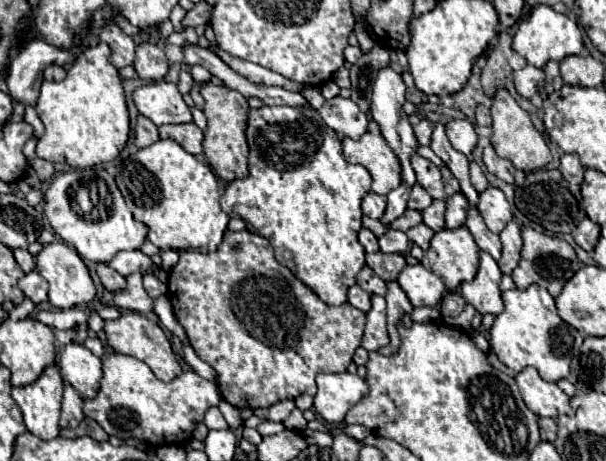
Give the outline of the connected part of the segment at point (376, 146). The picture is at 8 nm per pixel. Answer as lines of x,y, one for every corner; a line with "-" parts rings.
366,131
358,141
344,139
344,159
348,163
358,163
366,167
372,175
372,191
378,195
388,195
392,189
402,183
400,175
400,161
390,151
388,143
382,139
380,133

